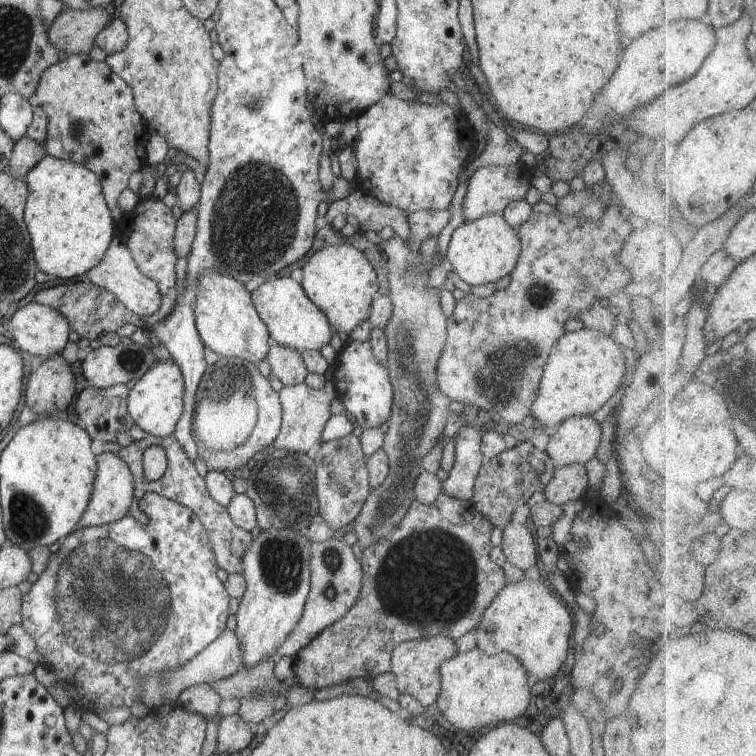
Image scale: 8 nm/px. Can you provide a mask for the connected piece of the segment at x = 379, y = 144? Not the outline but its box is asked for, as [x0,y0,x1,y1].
[353,93,479,214]

